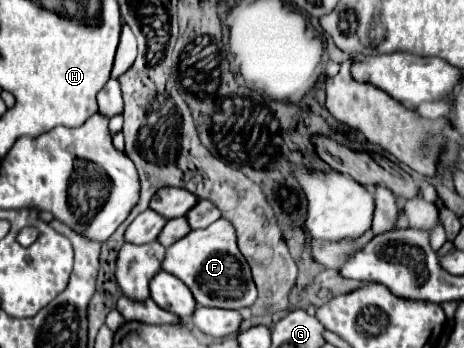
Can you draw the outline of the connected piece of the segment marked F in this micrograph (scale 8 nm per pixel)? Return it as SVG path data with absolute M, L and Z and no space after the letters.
M224 218L216 220L204 230L192 230L188 236L172 244L166 250L162 270L180 278L196 296L198 306L238 310L244 306L252 306L258 298L258 290L252 280L250 266L244 260L236 242L236 230Z

